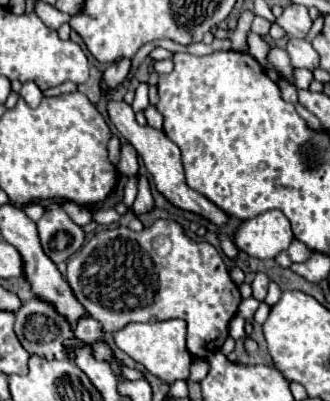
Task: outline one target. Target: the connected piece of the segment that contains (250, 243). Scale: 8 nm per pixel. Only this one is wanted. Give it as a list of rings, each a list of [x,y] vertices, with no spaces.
[[[272,209],[244,221],[236,233],[234,245],[252,257],[270,259],[280,251],[286,251],[292,239],[294,235],[288,217],[280,209]]]

